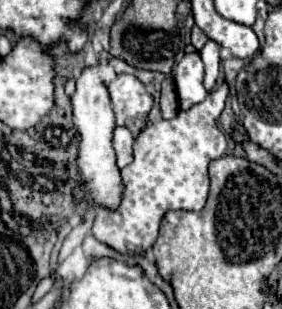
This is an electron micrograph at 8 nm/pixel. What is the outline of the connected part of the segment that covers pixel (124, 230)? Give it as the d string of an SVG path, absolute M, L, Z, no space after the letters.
M222 85L220 89L212 91L206 97L206 101L194 105L194 109L180 111L170 121L162 119L156 123L148 123L138 133L138 137L134 139L134 161L120 171L120 177L124 183L120 205L116 209L100 209L94 219L92 235L100 243L112 247L114 251L122 255L144 255L148 249L152 249L158 237L158 231L160 231L160 223L168 211L176 211L176 209L200 211L204 207L206 197L208 197L208 163L212 159L222 157L226 151L226 137L216 125L216 119L220 117L224 109L226 95L228 95L228 87Z

